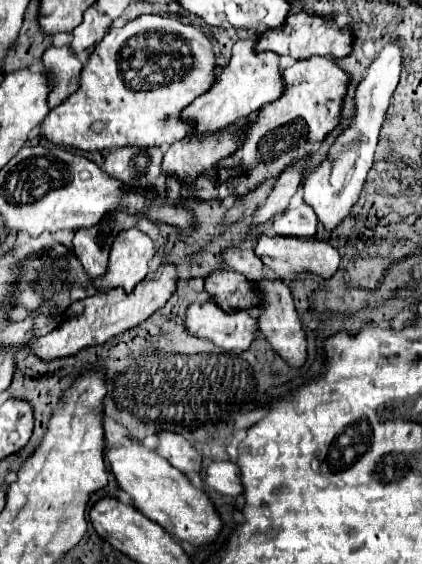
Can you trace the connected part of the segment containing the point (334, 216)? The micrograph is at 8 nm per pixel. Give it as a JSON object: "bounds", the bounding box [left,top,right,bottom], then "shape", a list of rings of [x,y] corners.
{"bounds":[304,42,402,232],"shape":[[[390,42],[378,58],[370,64],[368,74],[360,82],[356,90],[356,118],[354,122],[336,138],[330,148],[330,154],[324,162],[320,162],[304,182],[304,202],[316,212],[318,220],[324,224],[328,232],[342,224],[342,220],[350,214],[352,206],[358,202],[360,190],[366,182],[366,174],[372,168],[372,158],[378,142],[378,132],[384,122],[384,114],[388,102],[400,80],[400,64],[402,64],[402,48],[398,42]]]}

